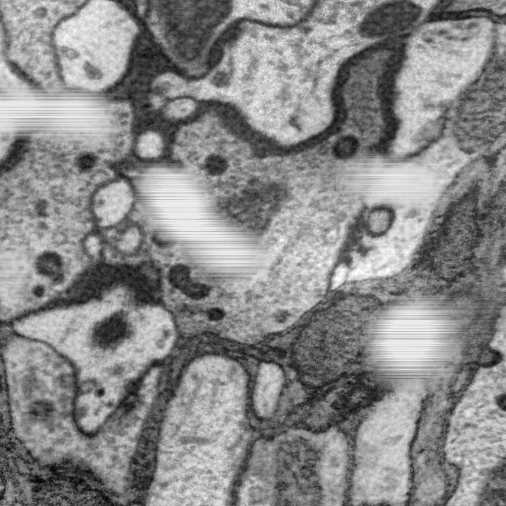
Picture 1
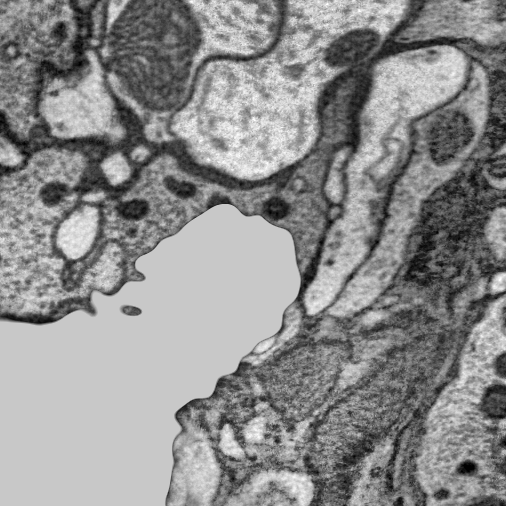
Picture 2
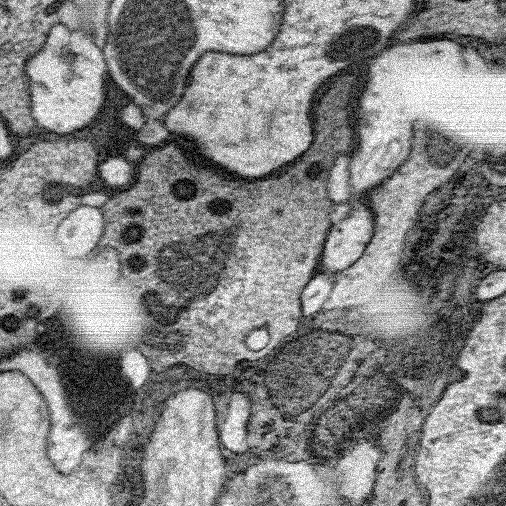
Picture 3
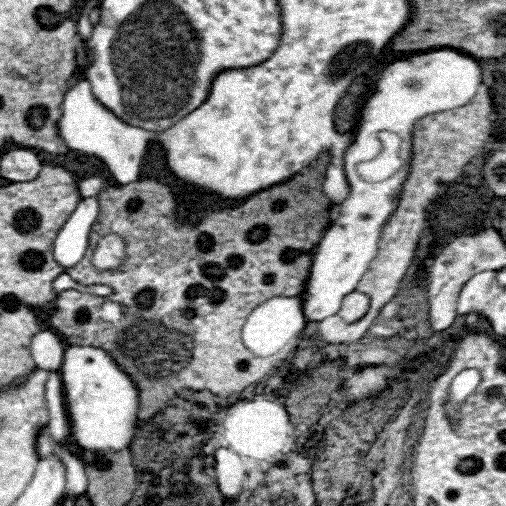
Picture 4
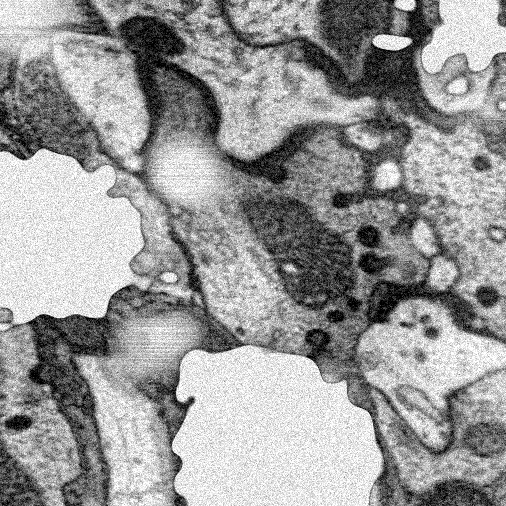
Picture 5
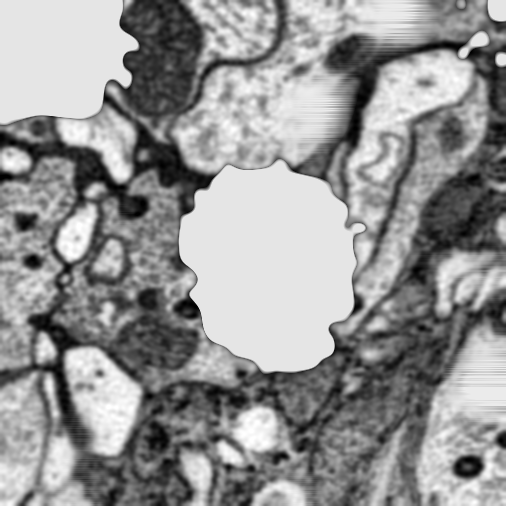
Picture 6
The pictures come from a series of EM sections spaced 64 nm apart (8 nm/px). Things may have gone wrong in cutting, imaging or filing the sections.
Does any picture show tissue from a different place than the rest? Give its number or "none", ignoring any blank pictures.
none

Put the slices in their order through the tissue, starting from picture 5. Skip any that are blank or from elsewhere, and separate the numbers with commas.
5, 1, 3, 2, 6, 4

